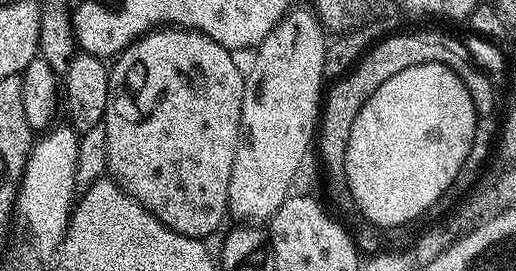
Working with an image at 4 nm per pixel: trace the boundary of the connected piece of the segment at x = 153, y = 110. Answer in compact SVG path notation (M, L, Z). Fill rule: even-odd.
M160 26L141 36L119 56L115 57L108 77L110 78L110 94L106 98L106 114L102 125L104 132L104 156L108 159L110 176L121 190L132 196L158 222L162 222L170 230L178 234L186 234L186 238L203 241L206 236L212 236L221 231L220 223L228 216L228 191L230 190L230 170L234 166L234 154L240 144L240 115L242 114L242 94L244 93L245 73L240 72L236 60L229 49L218 42L206 38L201 32L194 32L190 28L175 26Z

